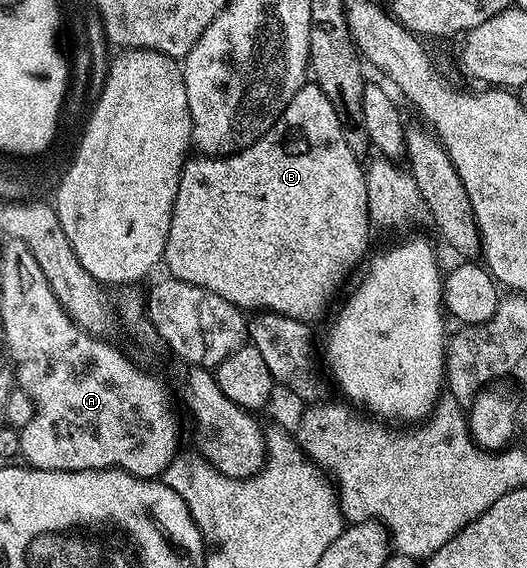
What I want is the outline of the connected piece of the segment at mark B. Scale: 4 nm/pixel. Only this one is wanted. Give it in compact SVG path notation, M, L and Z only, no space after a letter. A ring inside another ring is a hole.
M305 82L304 86L298 89L298 93L294 93L290 105L286 105L276 124L261 139L254 141L254 145L242 149L236 155L213 157L197 154L185 163L182 177L178 181L178 197L174 201L174 209L170 217L170 233L166 237L166 249L162 260L163 266L165 268L168 266L167 274L178 281L205 287L208 291L218 293L218 297L230 301L235 307L247 309L249 312L252 310L252 313L273 311L301 321L318 318L327 309L328 298L335 293L336 286L344 279L344 274L351 267L359 268L362 260L369 254L367 181L365 168L360 162L361 160L350 151L345 138L342 137L342 125L339 124L338 113L335 112L329 97L326 97L326 93L315 82Z

